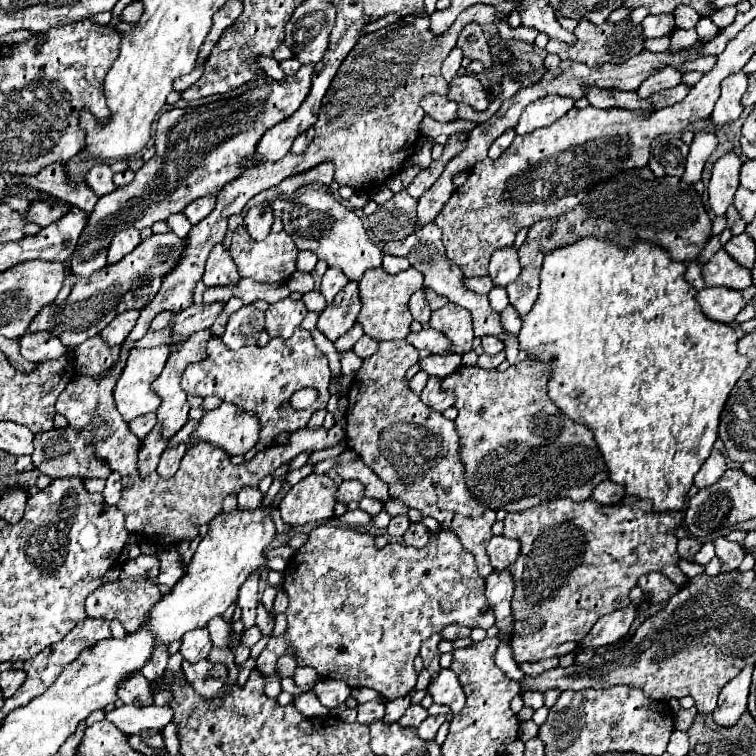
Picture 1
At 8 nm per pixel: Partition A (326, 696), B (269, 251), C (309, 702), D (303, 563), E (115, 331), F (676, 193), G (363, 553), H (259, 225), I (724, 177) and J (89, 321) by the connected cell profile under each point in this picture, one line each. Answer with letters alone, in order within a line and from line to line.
A
B
C
D G
E
F
H
I
J

